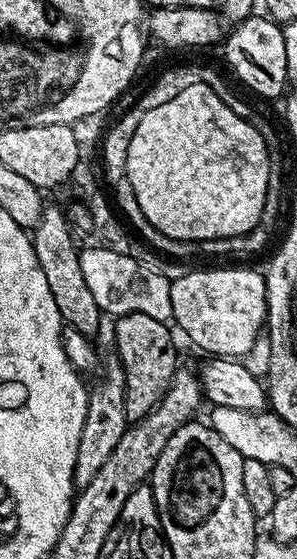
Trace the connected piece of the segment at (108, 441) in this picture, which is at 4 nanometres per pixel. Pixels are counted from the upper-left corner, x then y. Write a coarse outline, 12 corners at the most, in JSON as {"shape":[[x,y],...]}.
{"shape":[[104,354],[75,455],[78,490],[95,479],[131,424],[125,372]]}

